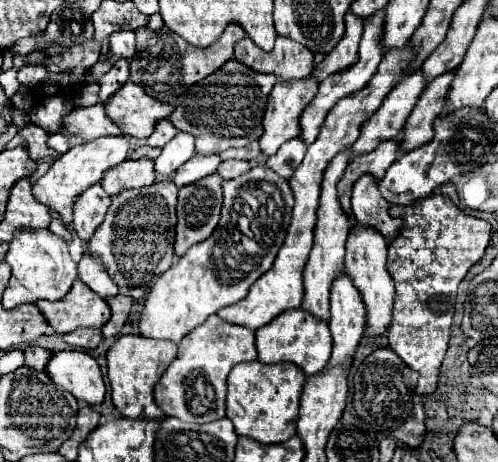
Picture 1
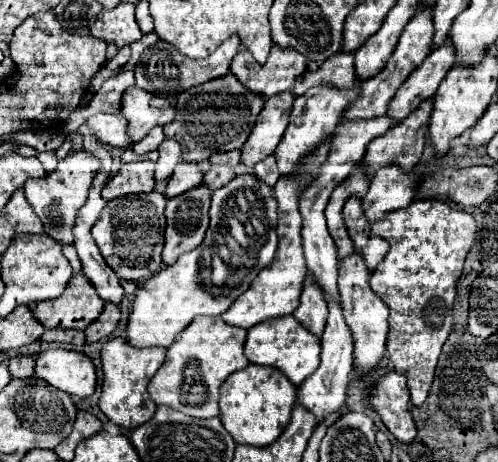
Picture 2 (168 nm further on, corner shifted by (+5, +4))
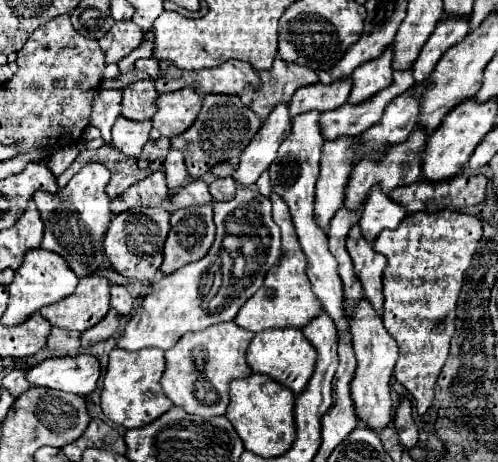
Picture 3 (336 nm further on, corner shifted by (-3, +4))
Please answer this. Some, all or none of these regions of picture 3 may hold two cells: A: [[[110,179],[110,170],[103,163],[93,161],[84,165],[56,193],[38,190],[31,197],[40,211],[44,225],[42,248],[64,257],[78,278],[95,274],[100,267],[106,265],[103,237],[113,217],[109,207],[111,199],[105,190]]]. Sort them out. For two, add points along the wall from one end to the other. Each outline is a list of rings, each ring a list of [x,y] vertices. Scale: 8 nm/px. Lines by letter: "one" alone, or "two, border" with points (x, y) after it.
A: one

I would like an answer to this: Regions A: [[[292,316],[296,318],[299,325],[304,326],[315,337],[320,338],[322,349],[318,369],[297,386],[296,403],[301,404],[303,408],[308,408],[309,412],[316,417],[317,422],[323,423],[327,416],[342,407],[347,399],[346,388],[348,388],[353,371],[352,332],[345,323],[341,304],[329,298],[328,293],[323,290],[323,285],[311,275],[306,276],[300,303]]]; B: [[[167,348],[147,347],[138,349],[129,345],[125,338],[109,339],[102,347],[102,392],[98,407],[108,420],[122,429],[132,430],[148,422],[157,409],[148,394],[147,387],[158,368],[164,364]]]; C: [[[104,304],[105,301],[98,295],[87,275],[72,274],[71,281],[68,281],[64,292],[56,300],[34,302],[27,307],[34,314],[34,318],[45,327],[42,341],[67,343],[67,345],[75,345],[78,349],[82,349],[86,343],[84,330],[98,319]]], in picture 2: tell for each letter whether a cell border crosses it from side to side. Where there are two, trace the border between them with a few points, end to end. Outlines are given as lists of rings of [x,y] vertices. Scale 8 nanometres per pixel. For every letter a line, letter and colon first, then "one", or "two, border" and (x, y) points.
A: two, border (313, 278), (312, 281), (321, 291), (327, 307), (327, 317), (321, 338)
B: one
C: two, border (45, 329), (59, 327), (83, 331)

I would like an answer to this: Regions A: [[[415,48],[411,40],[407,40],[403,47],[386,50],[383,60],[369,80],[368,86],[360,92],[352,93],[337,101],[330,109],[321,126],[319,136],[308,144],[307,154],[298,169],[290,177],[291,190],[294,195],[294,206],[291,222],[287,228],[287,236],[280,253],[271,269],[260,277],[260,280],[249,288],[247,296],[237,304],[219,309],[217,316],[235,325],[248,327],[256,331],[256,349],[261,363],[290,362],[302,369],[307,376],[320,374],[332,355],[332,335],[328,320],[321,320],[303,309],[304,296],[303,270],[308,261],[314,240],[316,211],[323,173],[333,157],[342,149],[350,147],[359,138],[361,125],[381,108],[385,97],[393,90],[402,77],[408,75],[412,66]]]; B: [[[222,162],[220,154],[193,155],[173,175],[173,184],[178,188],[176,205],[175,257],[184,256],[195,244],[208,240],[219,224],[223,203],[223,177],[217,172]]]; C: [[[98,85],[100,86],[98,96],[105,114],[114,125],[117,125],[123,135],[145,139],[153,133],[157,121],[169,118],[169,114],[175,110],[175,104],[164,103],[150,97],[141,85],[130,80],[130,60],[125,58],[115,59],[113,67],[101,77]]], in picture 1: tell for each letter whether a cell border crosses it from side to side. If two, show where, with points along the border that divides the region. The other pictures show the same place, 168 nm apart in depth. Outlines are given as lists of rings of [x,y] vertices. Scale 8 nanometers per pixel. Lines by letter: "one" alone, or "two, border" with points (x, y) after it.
A: two, border (301, 306), (283, 310), (255, 330)
B: two, border (215, 172), (196, 181), (178, 188)
C: two, border (129, 80), (115, 92), (102, 102)

